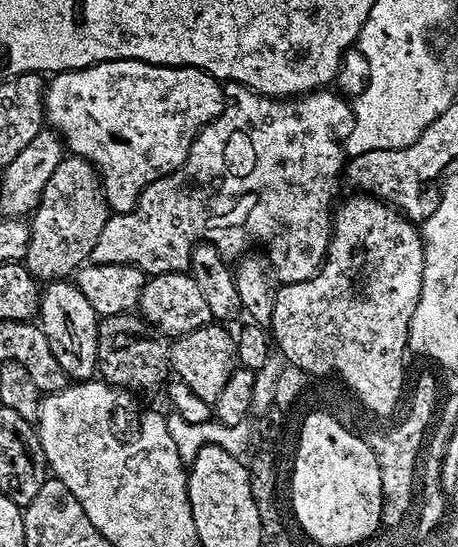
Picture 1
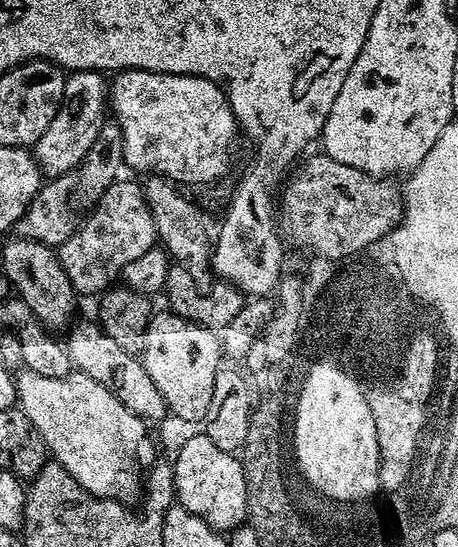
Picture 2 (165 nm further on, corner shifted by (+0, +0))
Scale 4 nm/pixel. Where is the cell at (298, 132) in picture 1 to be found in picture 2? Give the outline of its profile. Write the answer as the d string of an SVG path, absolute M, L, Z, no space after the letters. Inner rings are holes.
M120 178L116 183L103 189L93 208L96 209L93 210L92 217L85 224L83 221L72 233L72 237L60 245L58 255L62 270L66 270L66 278L70 278L76 293L81 297L93 296L93 298L96 298L107 292L121 279L124 267L130 262L134 262L134 258L146 254L146 250L157 247L158 237L152 211L149 210L148 204L144 201L141 189L137 185L135 188L125 178Z

